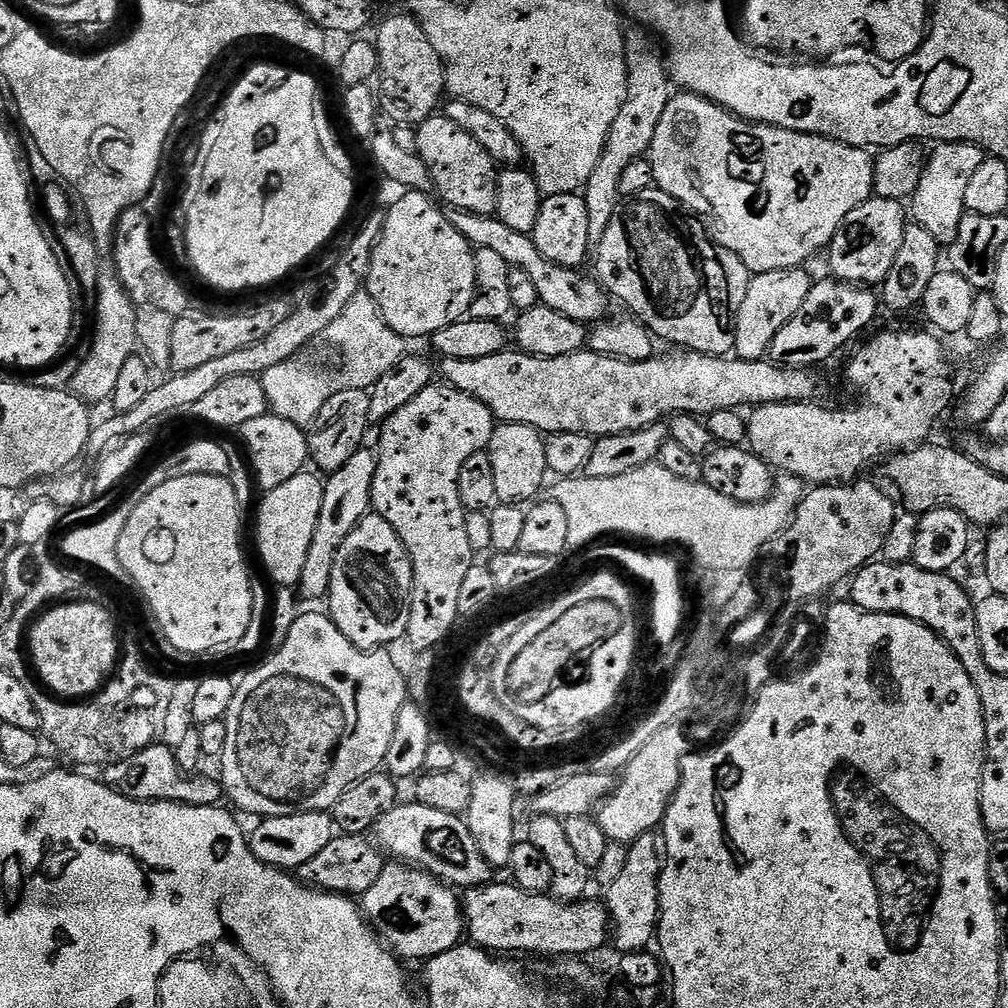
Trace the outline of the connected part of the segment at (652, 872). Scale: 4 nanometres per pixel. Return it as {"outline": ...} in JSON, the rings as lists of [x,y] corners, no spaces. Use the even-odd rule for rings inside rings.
{"outline":[[[656,832],[642,834],[642,838],[628,845],[626,863],[614,883],[607,885],[606,907],[610,921],[610,940],[616,943],[617,953],[642,952],[658,936],[660,923],[660,875],[664,869],[662,840]]]}

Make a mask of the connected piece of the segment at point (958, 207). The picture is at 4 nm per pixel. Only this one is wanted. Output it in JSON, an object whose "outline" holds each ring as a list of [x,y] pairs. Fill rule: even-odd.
{"outline":[[[965,140],[940,142],[933,148],[927,157],[921,182],[911,196],[910,216],[915,223],[930,230],[930,234],[934,234],[934,238],[941,246],[950,246],[954,238],[958,238],[958,226],[962,226],[962,218],[966,211],[964,206],[966,190],[970,187],[970,178],[974,178],[978,166],[982,166],[986,153],[979,144],[971,144]]]}

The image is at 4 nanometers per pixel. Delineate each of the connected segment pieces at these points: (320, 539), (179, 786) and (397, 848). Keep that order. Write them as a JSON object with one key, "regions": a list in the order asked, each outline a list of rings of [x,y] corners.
{"regions":[[[[365,446],[342,466],[342,470],[331,473],[324,480],[322,494],[322,510],[318,510],[318,526],[314,526],[314,539],[310,542],[310,550],[306,554],[306,562],[302,565],[302,578],[298,585],[301,597],[308,600],[323,601],[330,590],[330,578],[334,574],[334,558],[338,558],[338,550],[346,538],[350,538],[350,530],[358,526],[362,517],[369,515],[372,506],[372,487],[376,473],[377,453]]],[[[163,742],[151,744],[138,754],[103,769],[102,780],[109,788],[121,792],[131,800],[169,800],[194,806],[219,805],[222,800],[222,784],[219,779],[207,780],[201,774],[189,774],[180,769],[176,753]]],[[[419,802],[411,803],[397,803],[375,824],[375,839],[389,857],[423,868],[441,882],[460,890],[479,888],[493,879],[492,865],[482,850],[478,850],[474,834],[470,834],[467,823],[461,817],[446,814],[446,810],[434,810]]]]}

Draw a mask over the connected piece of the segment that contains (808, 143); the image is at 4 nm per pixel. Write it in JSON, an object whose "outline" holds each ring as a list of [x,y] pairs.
{"outline":[[[681,91],[679,94],[673,95],[671,102],[666,106],[666,111],[662,113],[662,122],[658,122],[658,130],[654,130],[650,159],[654,170],[655,187],[661,188],[679,204],[683,204],[685,209],[694,210],[695,215],[707,221],[710,225],[712,239],[726,250],[741,257],[744,263],[750,266],[753,273],[773,272],[774,270],[786,270],[793,266],[807,265],[807,260],[815,252],[823,253],[832,243],[838,226],[842,226],[842,222],[846,222],[846,214],[850,214],[850,210],[858,210],[858,206],[862,206],[874,195],[874,156],[869,149],[855,148],[825,136],[815,136],[805,132],[775,128],[769,124],[754,124],[751,120],[741,120],[733,112],[727,112],[722,106],[710,102],[704,96],[695,96],[693,92]]]}

